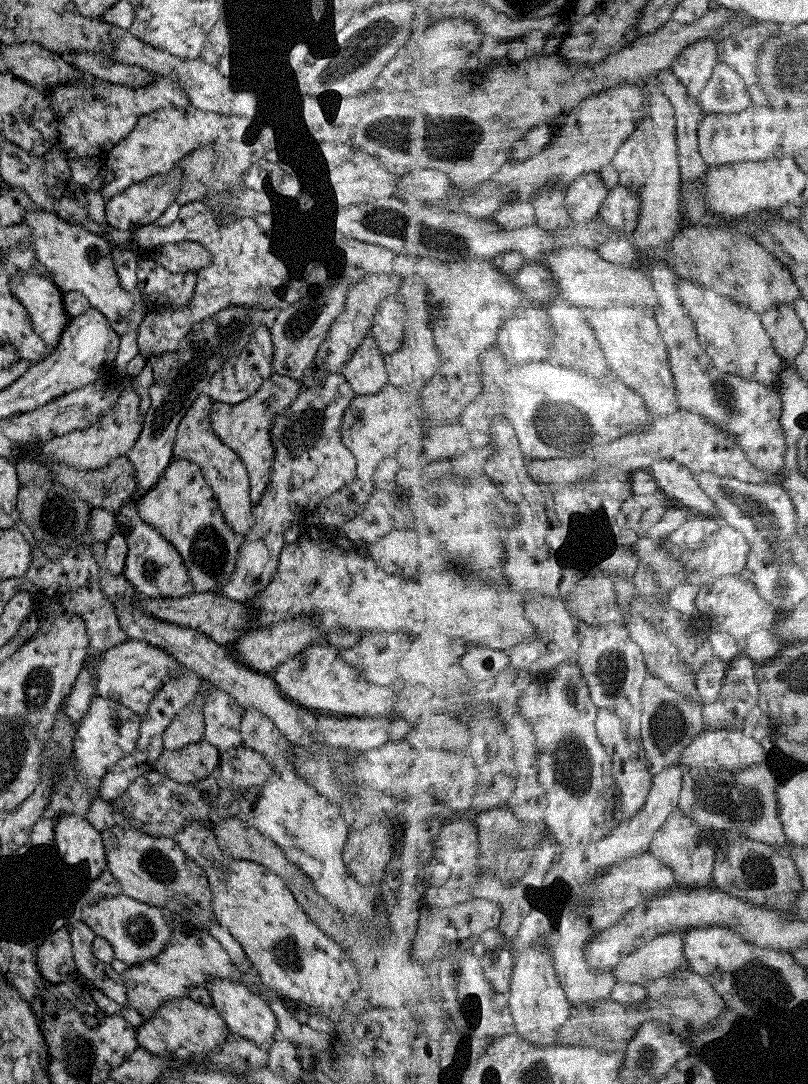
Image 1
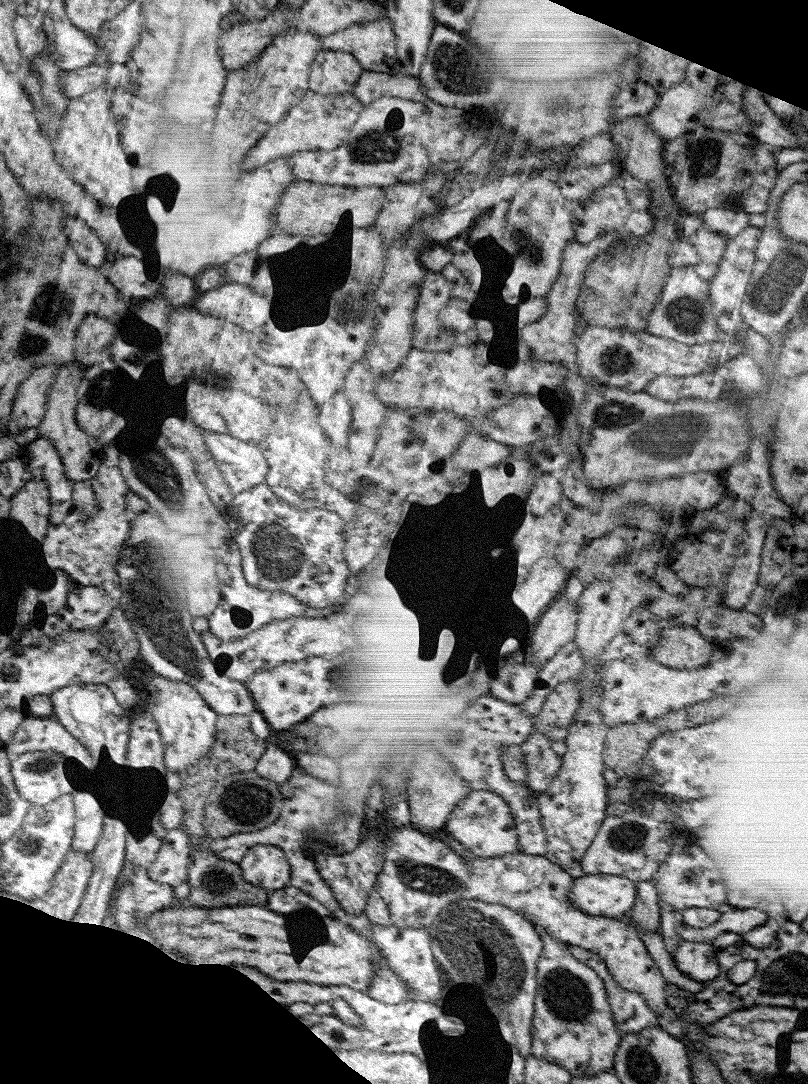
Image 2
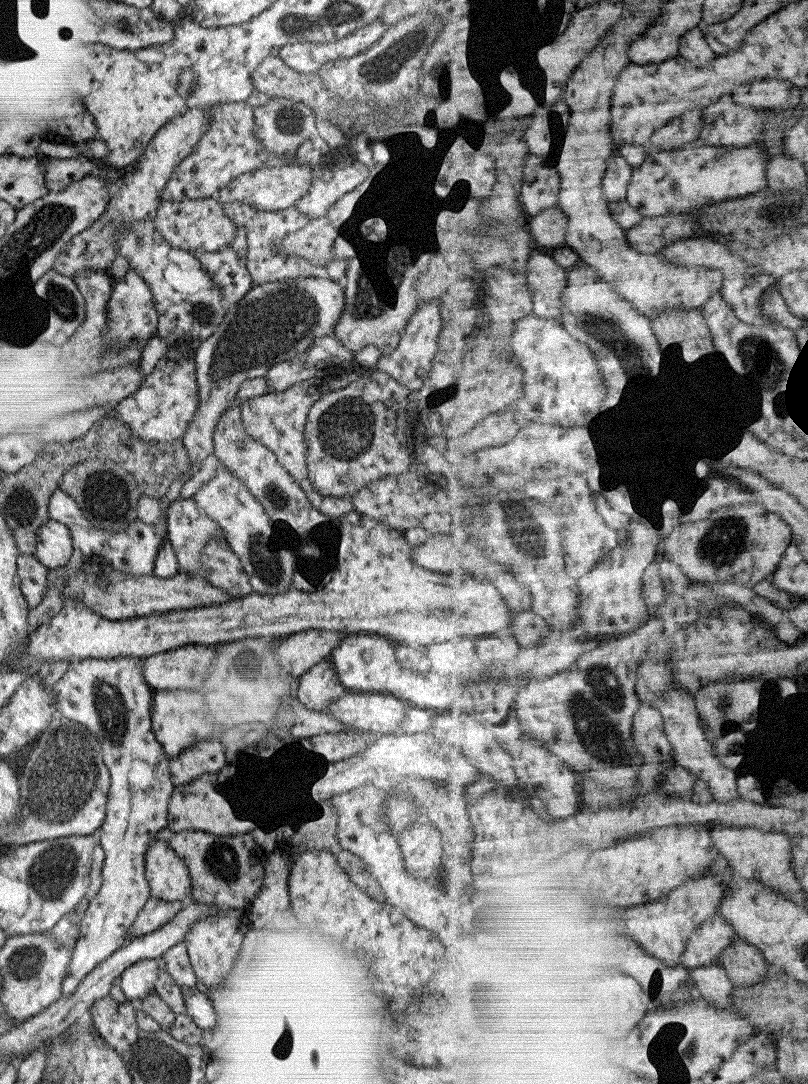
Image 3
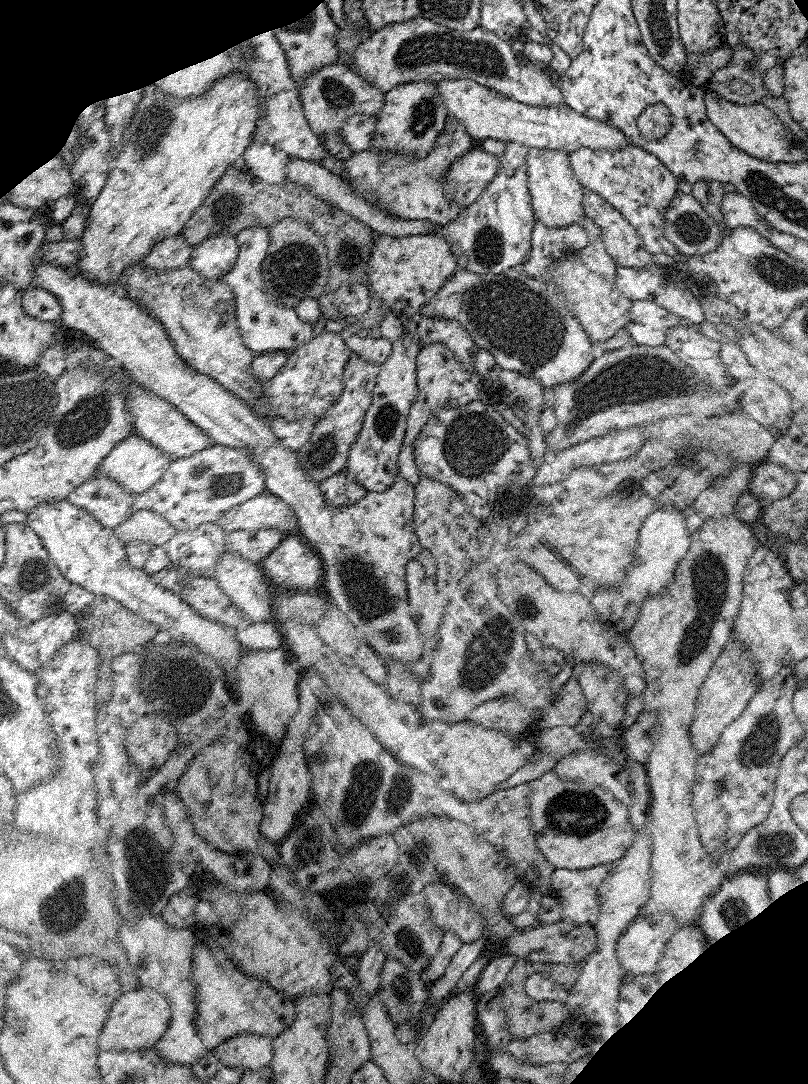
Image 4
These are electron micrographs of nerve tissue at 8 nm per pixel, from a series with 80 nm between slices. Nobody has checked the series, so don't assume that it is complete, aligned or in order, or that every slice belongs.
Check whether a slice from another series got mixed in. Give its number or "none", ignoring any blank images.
none

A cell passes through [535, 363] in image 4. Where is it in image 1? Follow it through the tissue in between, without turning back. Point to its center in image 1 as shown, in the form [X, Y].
[172, 399]

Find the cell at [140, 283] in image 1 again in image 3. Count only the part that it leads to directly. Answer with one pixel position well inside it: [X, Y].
[227, 269]

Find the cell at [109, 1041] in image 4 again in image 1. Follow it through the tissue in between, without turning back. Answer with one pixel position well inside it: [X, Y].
[536, 998]

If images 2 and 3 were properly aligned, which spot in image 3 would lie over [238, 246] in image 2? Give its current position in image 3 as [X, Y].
[611, 273]

